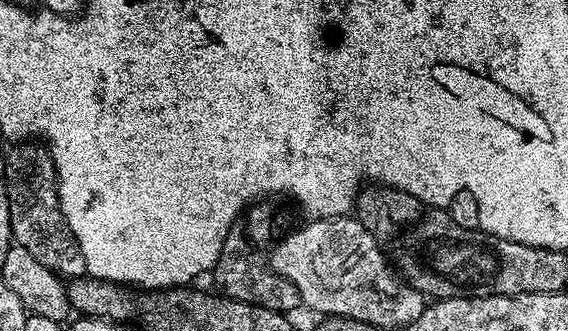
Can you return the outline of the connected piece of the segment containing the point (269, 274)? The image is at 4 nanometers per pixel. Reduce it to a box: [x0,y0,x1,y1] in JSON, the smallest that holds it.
[214,205,301,313]

